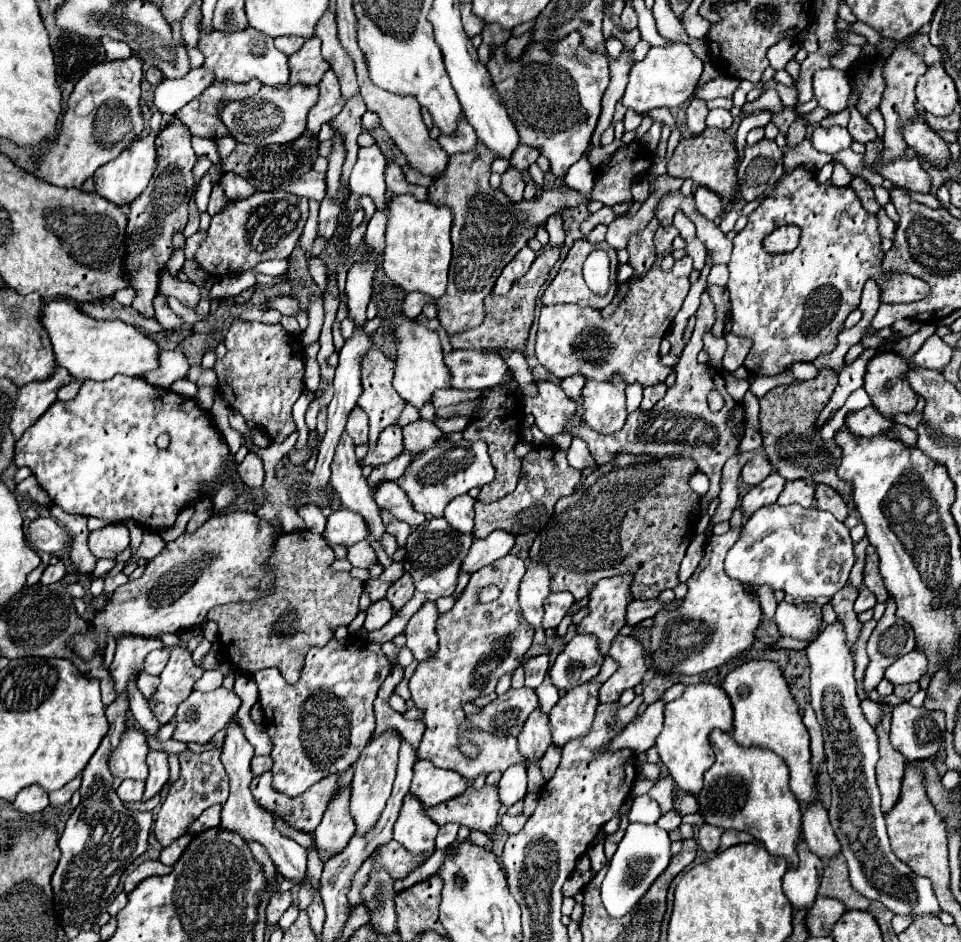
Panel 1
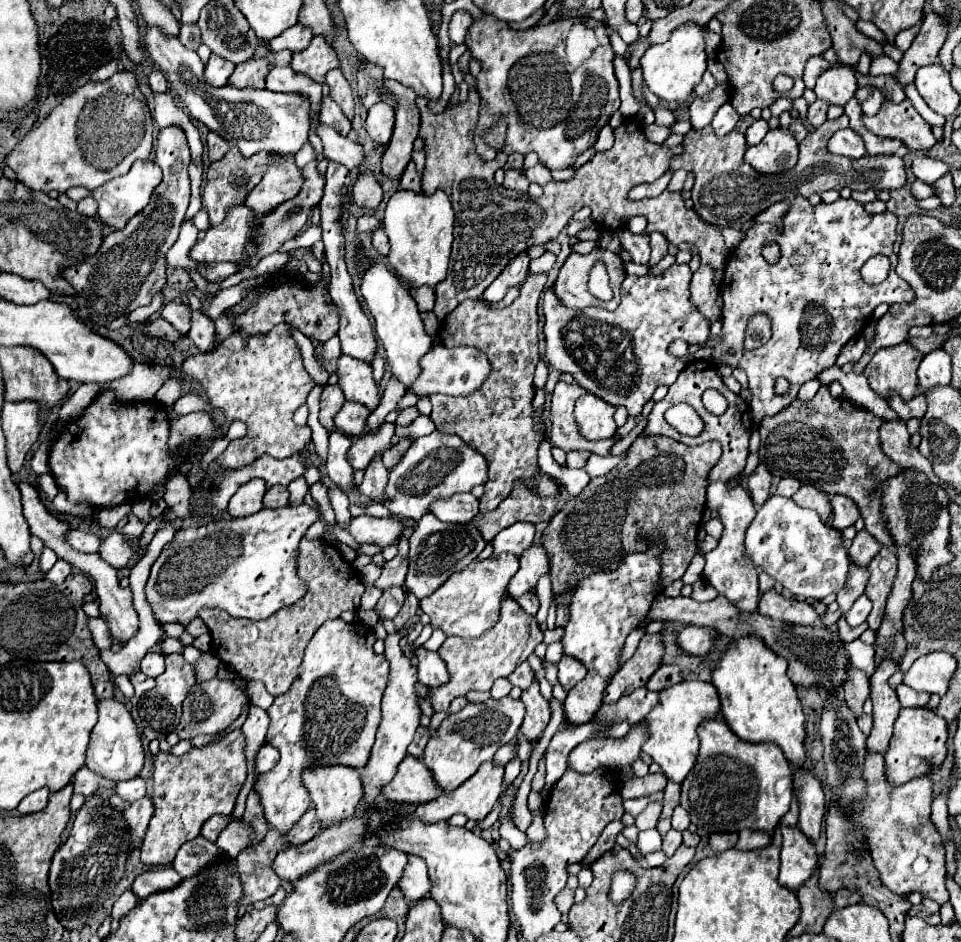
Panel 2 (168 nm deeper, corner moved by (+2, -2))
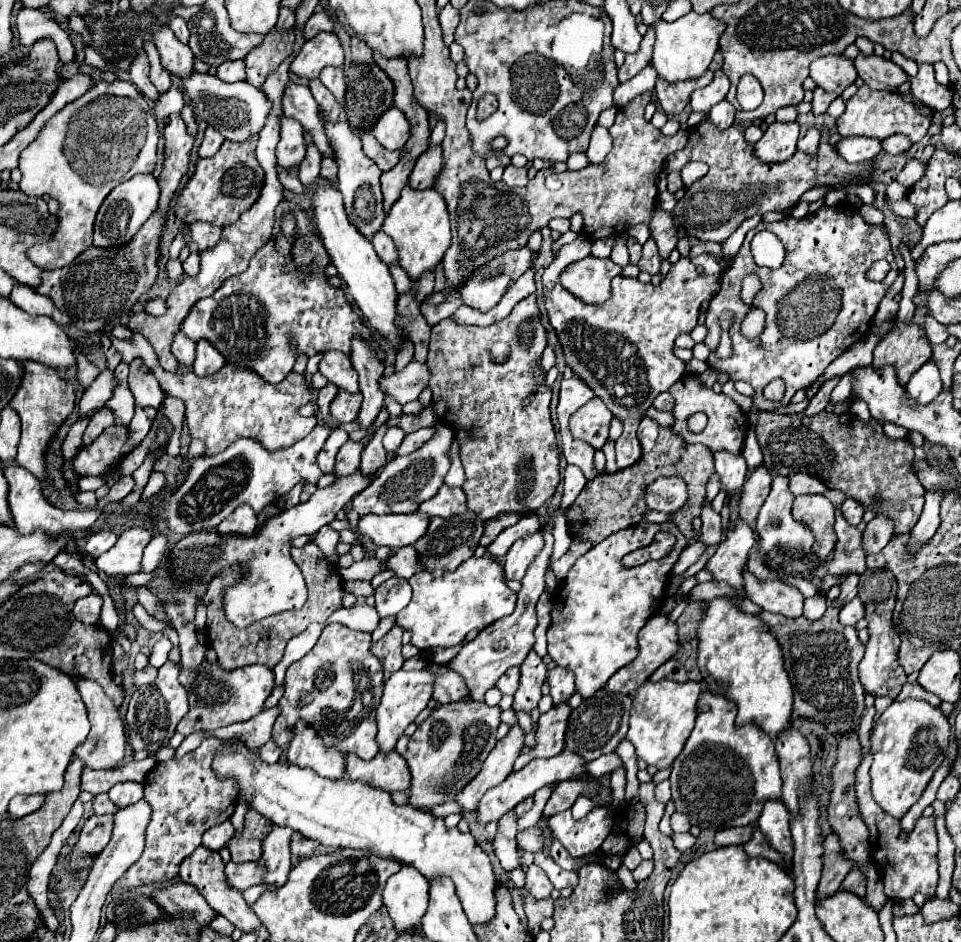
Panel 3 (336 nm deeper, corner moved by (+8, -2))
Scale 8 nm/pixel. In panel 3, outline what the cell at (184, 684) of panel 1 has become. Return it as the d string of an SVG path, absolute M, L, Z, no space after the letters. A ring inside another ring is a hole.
M168 660L158 670L156 682L152 682L150 686L136 688L136 692L132 694L132 700L126 712L126 724L128 724L128 742L136 752L146 750L150 756L154 756L162 746L168 746L176 730L176 724L188 712L188 694L178 682L178 672L180 672L180 666Z

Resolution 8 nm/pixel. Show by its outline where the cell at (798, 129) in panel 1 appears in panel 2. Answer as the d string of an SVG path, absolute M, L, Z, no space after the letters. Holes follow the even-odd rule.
M816 100L814 104L810 104L806 114L806 126L820 126L826 120L826 110L828 110L828 102Z

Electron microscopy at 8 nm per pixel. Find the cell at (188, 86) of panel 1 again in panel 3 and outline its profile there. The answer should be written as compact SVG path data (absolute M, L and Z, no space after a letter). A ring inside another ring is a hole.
M244 60L224 62L224 64L218 68L218 78L224 80L224 82L246 80L246 64L244 64Z

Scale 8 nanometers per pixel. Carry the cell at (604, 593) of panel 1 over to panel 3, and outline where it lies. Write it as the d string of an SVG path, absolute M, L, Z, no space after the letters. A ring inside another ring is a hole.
M640 522L632 528L618 530L584 556L576 560L560 584L560 592L552 606L552 624L548 628L548 656L558 666L570 668L576 674L576 690L588 698L600 690L608 678L638 656L638 632L654 616L664 600L664 588L670 570L680 552L686 548L686 538L674 522L650 524ZM656 532L672 532L678 542L668 558L650 560L636 568L624 568L622 558L628 552L644 548Z

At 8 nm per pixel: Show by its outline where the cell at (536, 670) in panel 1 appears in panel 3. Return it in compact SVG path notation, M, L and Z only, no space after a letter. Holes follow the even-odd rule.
M510 668L498 682L496 682L496 688L502 692L502 694L514 694L518 690L518 668Z

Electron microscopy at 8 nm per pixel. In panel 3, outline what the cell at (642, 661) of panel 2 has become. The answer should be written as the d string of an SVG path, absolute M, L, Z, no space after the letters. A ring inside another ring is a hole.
M654 614L646 626L640 630L638 634L638 644L640 644L640 654L634 662L630 662L628 666L620 668L608 682L606 682L606 690L608 692L620 692L620 694L632 694L636 690L636 686L644 684L652 672L662 666L664 662L668 662L676 652L678 652L678 634L676 634L676 622L670 622L666 614Z

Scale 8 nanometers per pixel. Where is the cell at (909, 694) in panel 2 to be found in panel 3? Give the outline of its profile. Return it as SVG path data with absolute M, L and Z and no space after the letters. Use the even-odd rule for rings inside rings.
M914 682L914 684L906 684L904 688L902 688L902 692L898 694L898 700L904 700L904 698L916 698L916 700L926 700L926 702L930 702L934 708L938 708L940 706L940 698L938 696L934 696L934 694L930 694L930 692L926 692L918 682Z

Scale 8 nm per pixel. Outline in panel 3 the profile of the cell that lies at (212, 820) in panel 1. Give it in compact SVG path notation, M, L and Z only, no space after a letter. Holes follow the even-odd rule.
M226 820L220 826L214 826L204 834L204 848L218 852L218 850L226 848L226 844L230 842L232 836L234 836L234 828L232 828L230 820Z

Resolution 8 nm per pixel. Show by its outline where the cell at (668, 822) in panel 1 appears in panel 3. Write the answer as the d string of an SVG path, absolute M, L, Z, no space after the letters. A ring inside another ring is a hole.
M674 812L672 814L672 832L688 832L690 830L690 820L680 814L680 812Z

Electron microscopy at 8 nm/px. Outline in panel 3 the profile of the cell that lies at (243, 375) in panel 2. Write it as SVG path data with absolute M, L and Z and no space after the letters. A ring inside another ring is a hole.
M104 330L104 333L122 356L124 364L130 364L134 358L144 360L144 364L158 378L162 390L186 404L186 424L190 428L190 436L206 442L206 454L218 454L238 438L258 438L268 450L278 450L280 446L290 446L298 438L310 434L310 430L318 422L316 418L302 418L296 412L312 398L312 390L302 374L290 372L280 384L268 384L258 374L250 370L240 370L238 366L230 364L226 364L220 374L214 374L210 378L198 378L194 372L188 372L184 376L170 374L158 366L158 358L150 342L146 342L142 334L132 334L130 340L118 340L109 331Z

